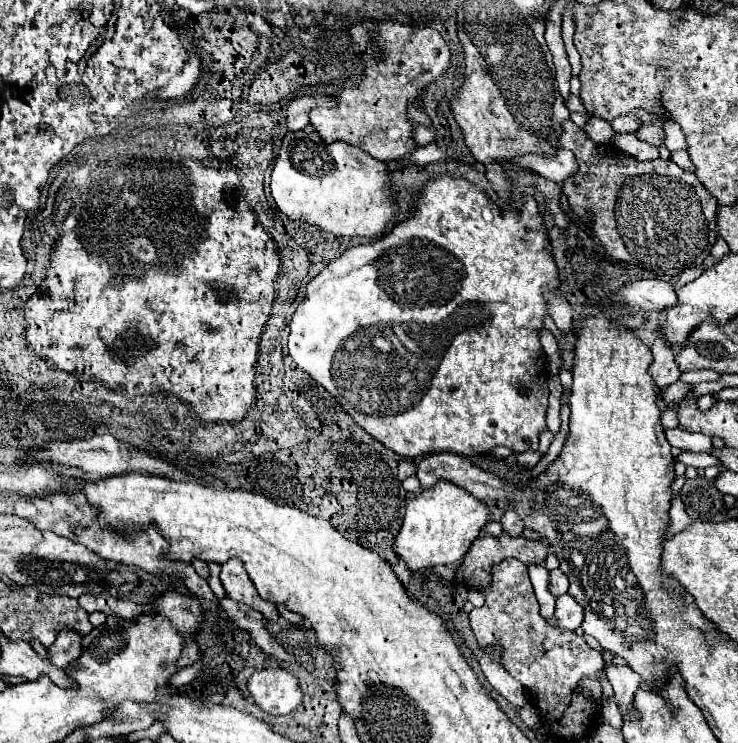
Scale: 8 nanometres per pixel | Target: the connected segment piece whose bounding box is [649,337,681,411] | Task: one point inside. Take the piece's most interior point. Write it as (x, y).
(664, 370)

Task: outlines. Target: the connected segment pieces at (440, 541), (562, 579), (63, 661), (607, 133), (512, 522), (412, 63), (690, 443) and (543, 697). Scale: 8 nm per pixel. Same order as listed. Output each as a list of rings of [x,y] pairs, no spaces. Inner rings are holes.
[[[437,481],[431,489],[423,489],[417,497],[413,497],[407,505],[407,513],[403,519],[403,527],[395,539],[395,553],[399,557],[403,557],[403,561],[407,563],[409,569],[425,569],[425,567],[433,567],[437,563],[441,565],[455,565],[459,563],[471,543],[479,537],[481,529],[489,523],[489,509],[483,501],[479,501],[477,497],[473,497],[469,491],[465,491],[463,487],[451,483],[451,481]]]
[[[555,569],[555,571],[549,573],[549,591],[553,595],[567,593],[567,585],[569,585],[569,581],[567,581],[567,577],[559,569]]]
[[[69,627],[61,629],[57,641],[49,647],[49,661],[53,665],[66,668],[81,655],[81,635]]]
[[[591,117],[583,130],[597,144],[608,143],[614,136],[611,124],[597,117]]]
[[[507,507],[505,515],[503,515],[503,519],[501,519],[501,525],[503,525],[503,531],[505,531],[505,533],[509,533],[511,537],[521,535],[521,531],[523,531],[523,521],[519,521],[519,519],[517,519],[517,515],[515,515],[513,507]]]
[[[393,21],[359,23],[351,27],[351,35],[355,53],[365,63],[365,77],[355,89],[337,95],[337,109],[313,109],[311,125],[327,143],[345,141],[379,161],[401,161],[419,147],[413,141],[407,107],[423,99],[425,87],[447,73],[451,67],[449,47],[433,27],[409,27]]]
[[[667,429],[667,441],[671,447],[677,447],[681,451],[693,451],[693,453],[705,453],[713,447],[711,437],[701,433],[689,433],[681,429]]]
[[[509,559],[501,565],[493,565],[493,585],[489,593],[485,593],[485,605],[481,609],[471,611],[471,623],[473,633],[477,637],[479,647],[489,649],[489,645],[497,643],[501,637],[501,663],[509,671],[513,679],[517,679],[525,689],[529,689],[535,705],[539,707],[541,715],[571,715],[571,709],[581,709],[583,715],[593,715],[595,705],[583,697],[581,691],[581,679],[583,677],[597,677],[597,671],[603,667],[603,657],[599,651],[591,649],[583,637],[579,637],[573,631],[567,631],[563,627],[551,627],[547,621],[539,615],[539,603],[535,599],[527,567],[521,565],[517,559]]]

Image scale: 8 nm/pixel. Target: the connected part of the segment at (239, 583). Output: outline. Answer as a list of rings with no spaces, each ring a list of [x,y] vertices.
[[[237,557],[229,559],[221,567],[221,583],[223,583],[227,595],[233,601],[239,601],[239,603],[245,603],[245,605],[257,609],[269,621],[277,621],[279,619],[279,613],[277,613],[275,603],[265,601],[265,599],[259,597],[253,581],[249,579],[249,575],[245,571],[245,565]]]

